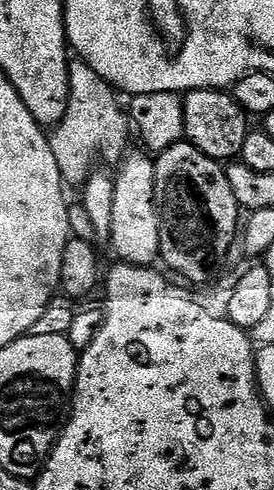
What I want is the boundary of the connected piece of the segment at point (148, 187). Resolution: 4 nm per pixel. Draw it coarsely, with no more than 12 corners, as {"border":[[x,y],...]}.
{"border":[[155,160],[114,172],[110,246],[134,267],[160,258]]}

